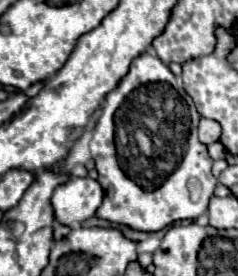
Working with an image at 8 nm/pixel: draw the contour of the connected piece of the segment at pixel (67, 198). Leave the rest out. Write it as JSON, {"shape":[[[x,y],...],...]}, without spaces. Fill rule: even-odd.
{"shape":[[[70,178],[64,186],[58,186],[52,194],[52,206],[56,220],[64,226],[78,226],[80,222],[94,216],[102,204],[104,190],[98,180]]]}

